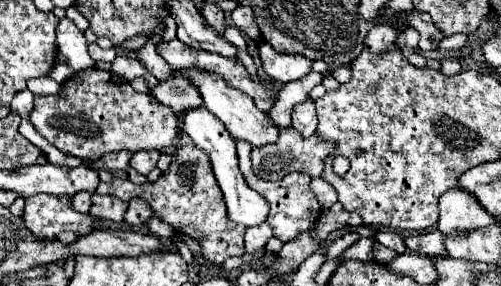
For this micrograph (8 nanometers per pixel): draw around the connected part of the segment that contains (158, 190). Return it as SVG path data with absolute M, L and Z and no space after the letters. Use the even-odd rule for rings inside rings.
M183 145L177 149L175 159L167 167L167 171L155 183L135 185L129 179L113 179L111 183L99 183L97 193L117 195L123 201L143 199L155 217L169 223L177 233L183 233L195 241L199 241L201 257L205 263L223 265L225 259L233 255L243 255L243 227L235 225L227 217L227 207L223 201L223 193L217 185L217 179L211 169L209 155L201 151L197 145Z

